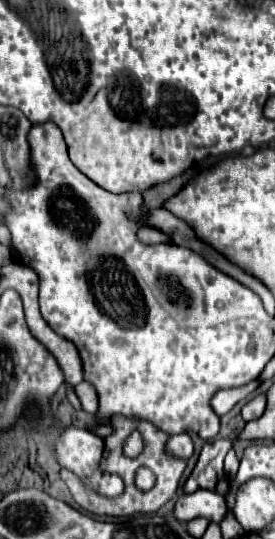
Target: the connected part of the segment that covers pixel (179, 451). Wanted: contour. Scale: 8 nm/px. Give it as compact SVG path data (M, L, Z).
M179 433L179 435L173 435L169 441L167 441L167 447L169 447L169 453L173 457L183 457L183 459L189 459L191 453L193 453L193 441L187 433Z

